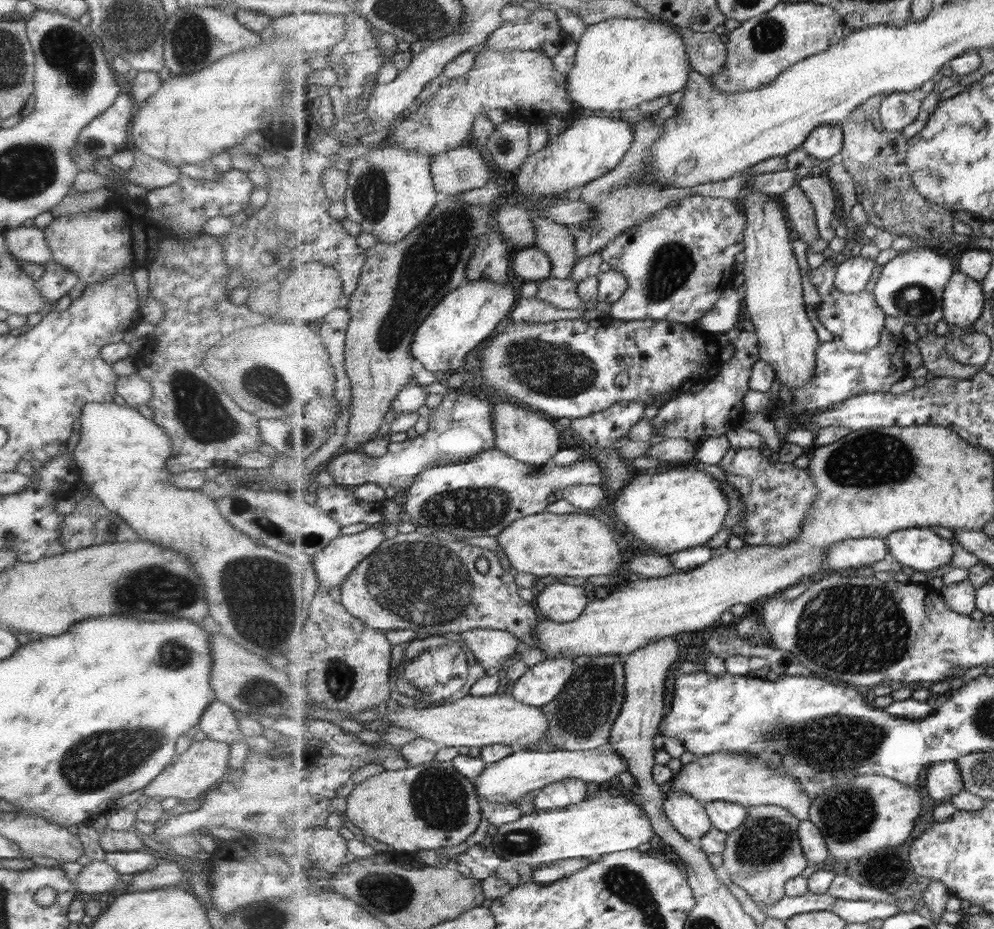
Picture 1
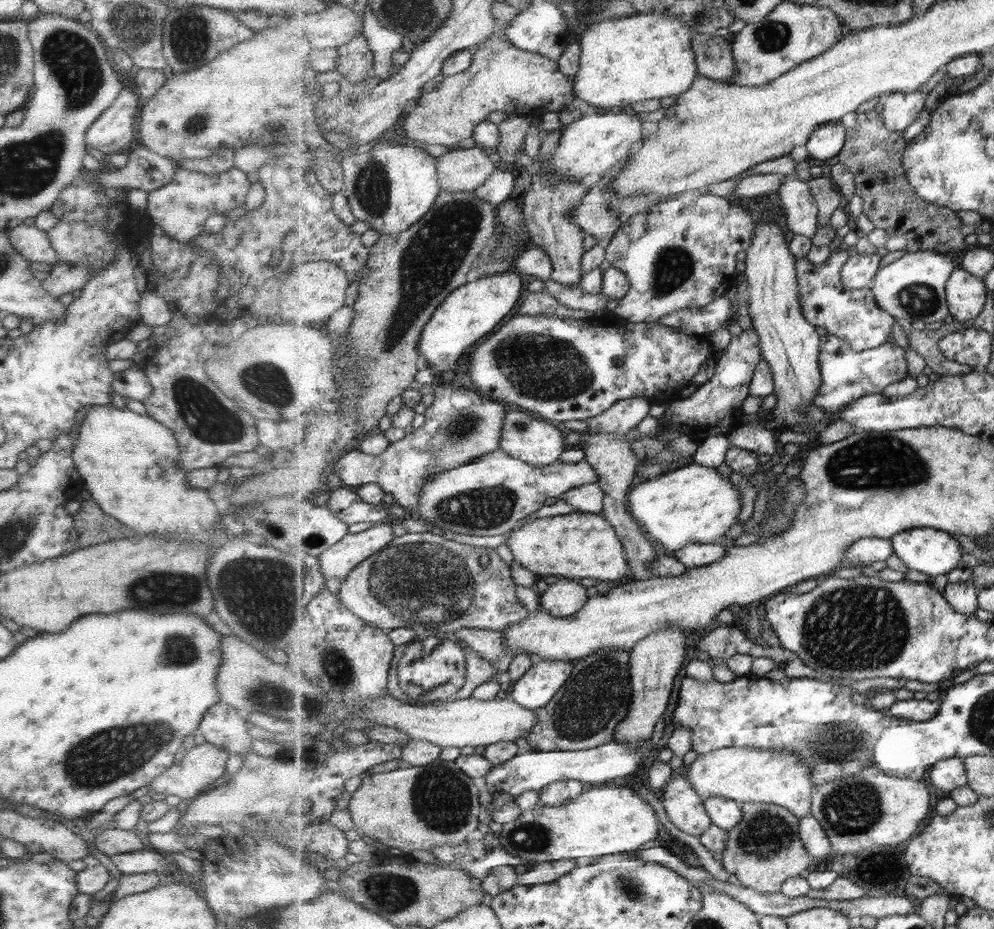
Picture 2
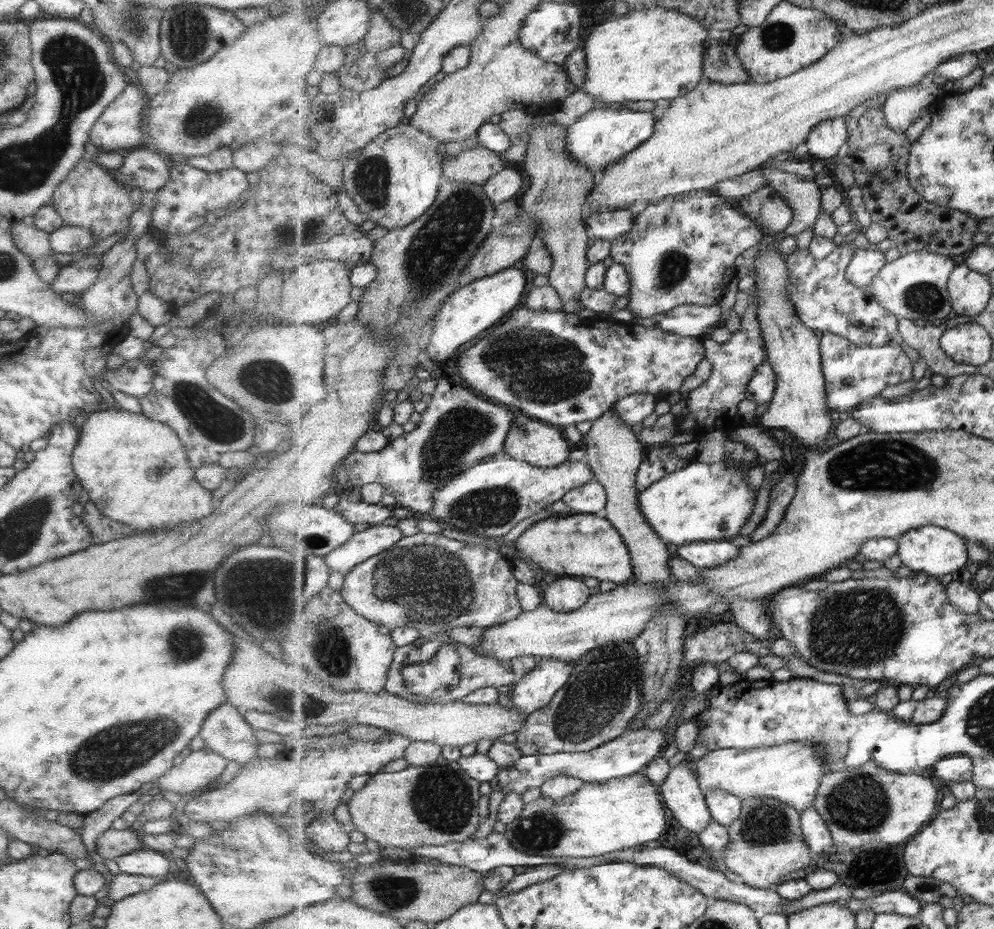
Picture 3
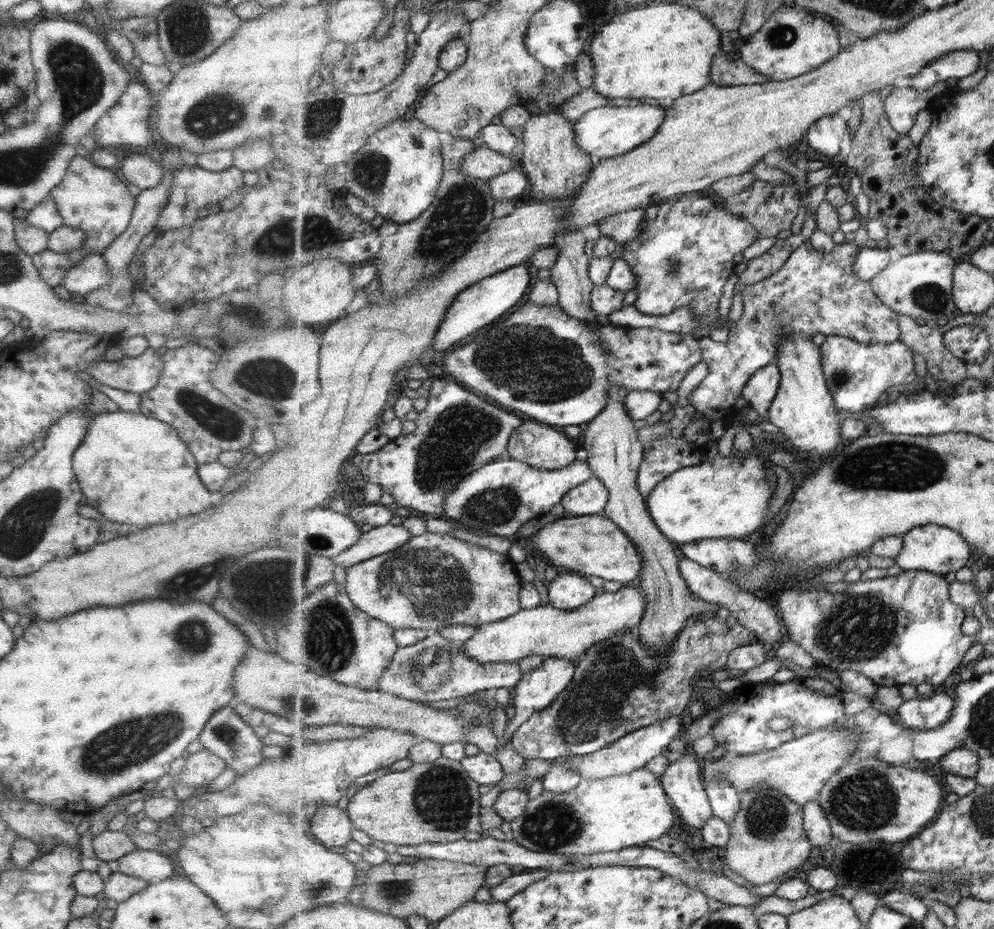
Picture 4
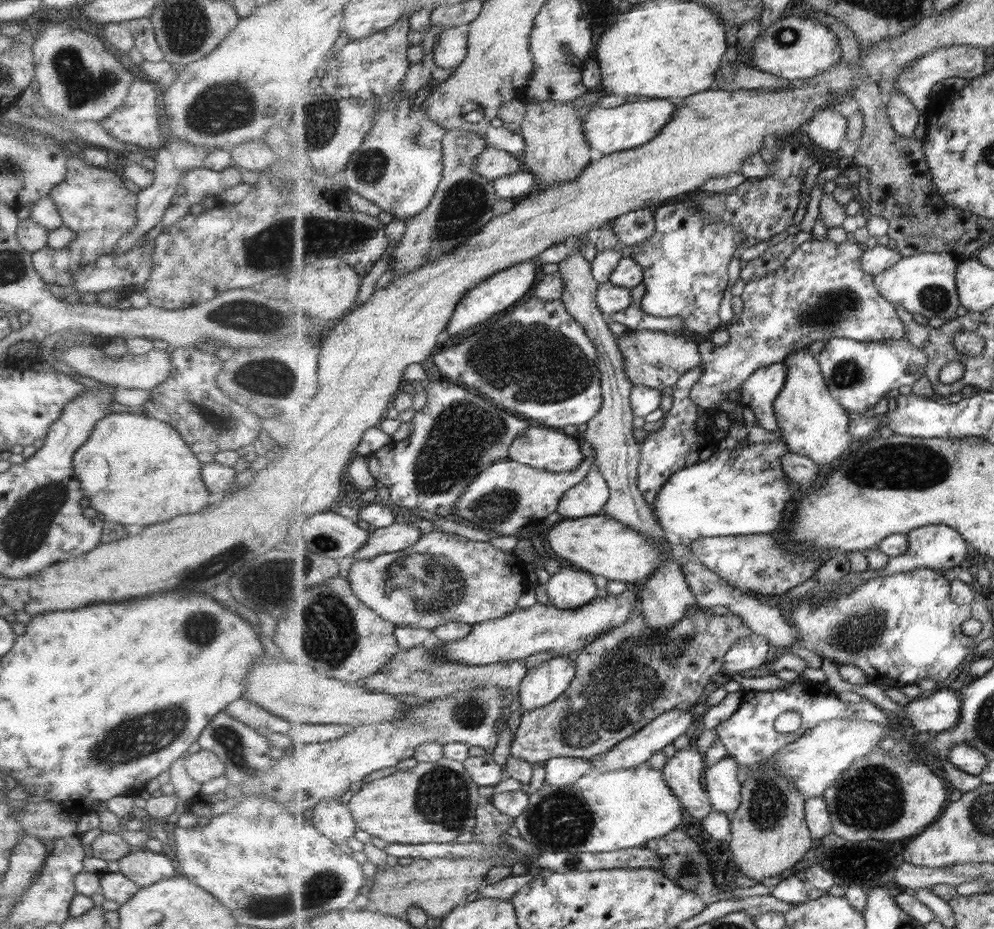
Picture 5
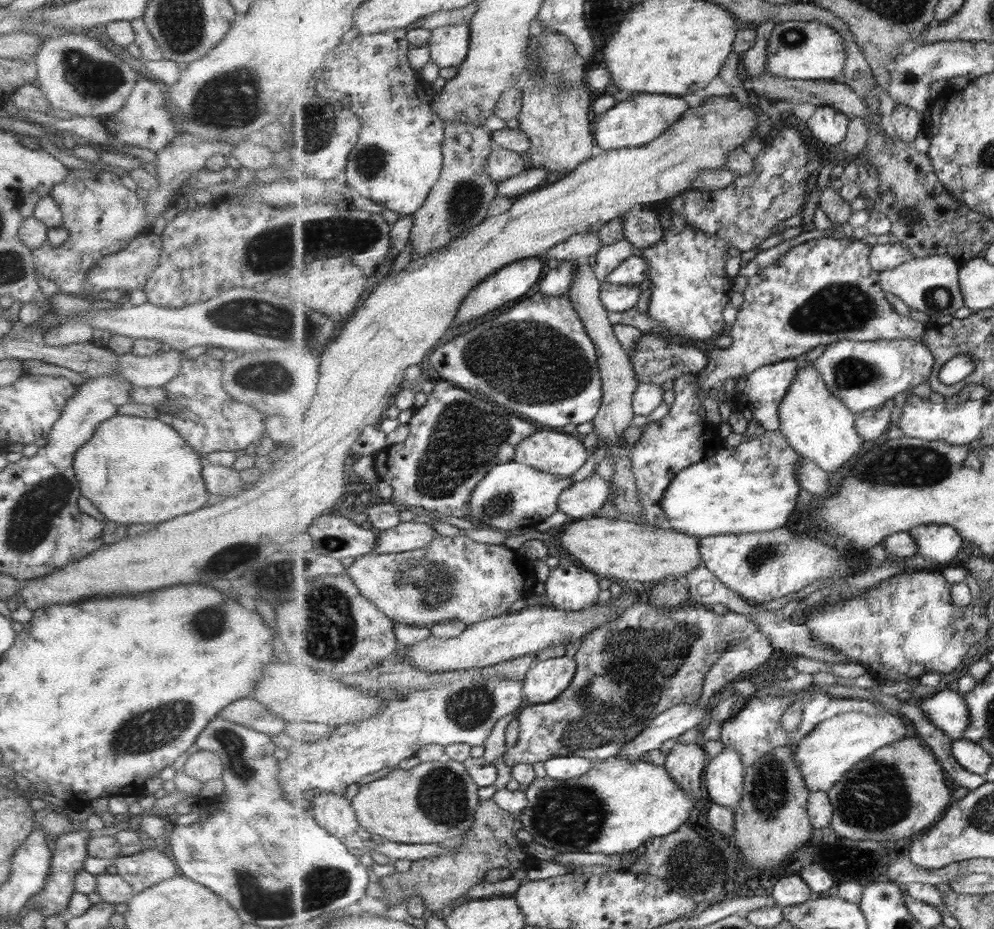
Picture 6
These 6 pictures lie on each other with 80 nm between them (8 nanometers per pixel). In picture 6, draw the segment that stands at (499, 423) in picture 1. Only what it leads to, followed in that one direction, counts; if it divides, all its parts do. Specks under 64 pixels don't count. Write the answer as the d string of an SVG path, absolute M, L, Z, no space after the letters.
M539 429L518 444L514 461L547 474L569 478L591 455L576 433Z

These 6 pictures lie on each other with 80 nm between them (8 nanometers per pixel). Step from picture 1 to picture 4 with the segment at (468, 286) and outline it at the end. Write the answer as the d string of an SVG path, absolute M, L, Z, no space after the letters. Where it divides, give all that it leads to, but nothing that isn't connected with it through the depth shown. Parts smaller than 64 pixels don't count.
M529 263L515 266L509 270L494 274L493 276L484 278L477 284L470 286L467 290L459 293L449 310L446 312L446 318L443 324L439 325L439 332L435 336L432 353L443 356L463 338L471 336L473 332L481 330L484 326L495 322L499 316L503 316L505 312L509 312L513 306L517 306L521 302L521 298L527 294L529 286L531 286L531 272L529 272Z

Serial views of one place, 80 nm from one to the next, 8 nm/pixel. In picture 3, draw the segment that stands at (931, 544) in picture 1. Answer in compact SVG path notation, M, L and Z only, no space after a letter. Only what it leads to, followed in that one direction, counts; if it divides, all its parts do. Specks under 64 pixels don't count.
M922 526L902 534L898 538L898 556L903 565L916 572L925 572L931 576L941 577L957 572L969 562L966 538L941 526Z

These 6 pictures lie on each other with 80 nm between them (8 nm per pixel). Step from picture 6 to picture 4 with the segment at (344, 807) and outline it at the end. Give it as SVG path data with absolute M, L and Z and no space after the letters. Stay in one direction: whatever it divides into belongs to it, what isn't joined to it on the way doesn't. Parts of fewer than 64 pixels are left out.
M327 805L321 807L311 821L306 822L310 833L322 844L339 850L345 849L351 842L351 832L355 828L347 810Z

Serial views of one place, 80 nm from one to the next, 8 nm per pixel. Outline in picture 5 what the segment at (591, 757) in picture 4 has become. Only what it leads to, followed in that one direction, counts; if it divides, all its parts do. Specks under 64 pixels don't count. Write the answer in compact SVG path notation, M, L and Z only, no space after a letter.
M680 709L673 710L669 713L663 714L655 718L654 721L650 722L650 725L645 726L639 733L633 734L631 738L627 738L619 746L615 746L615 750L606 752L605 754L600 754L598 757L591 759L592 766L602 770L602 772L609 772L610 770L619 770L620 768L635 768L641 764L646 764L654 754L657 754L669 746L673 745L673 742L685 734L687 730L691 729L691 724L693 724L693 718L697 714L692 710L683 711Z

